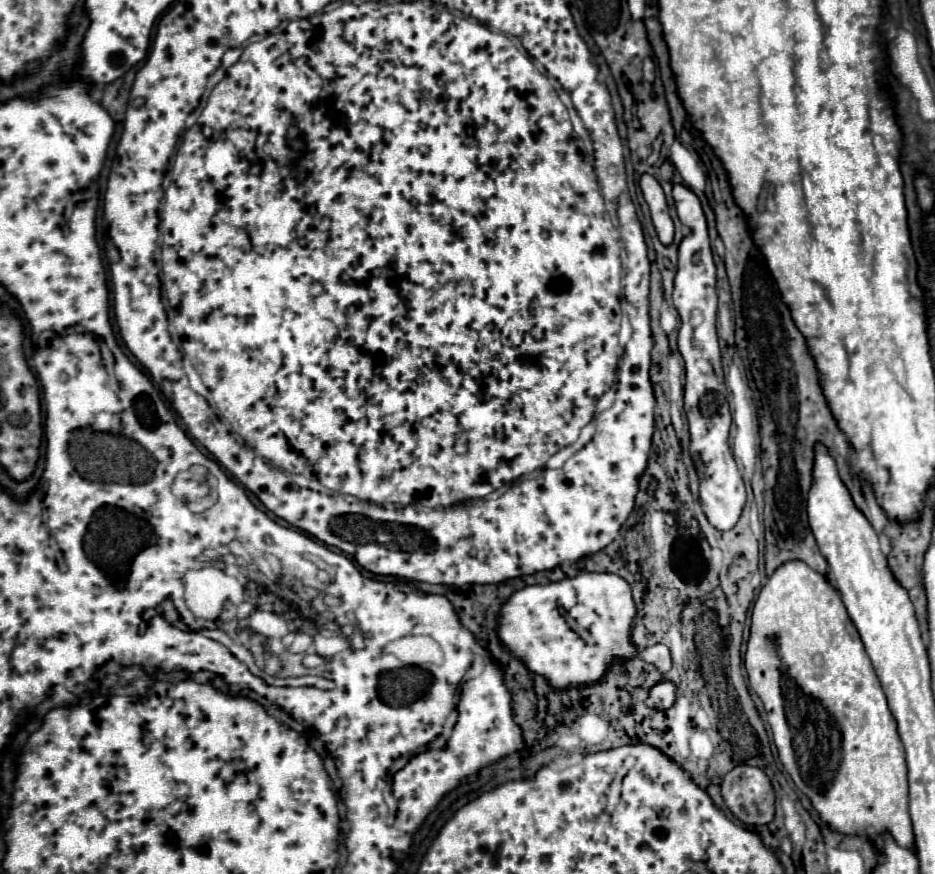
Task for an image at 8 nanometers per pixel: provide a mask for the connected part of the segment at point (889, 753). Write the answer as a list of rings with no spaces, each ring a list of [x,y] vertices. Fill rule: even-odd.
[[[794,560],[784,562],[766,582],[766,586],[760,590],[758,600],[752,608],[752,628],[750,628],[750,640],[744,656],[744,666],[748,672],[748,682],[764,702],[764,710],[768,716],[768,724],[772,728],[772,738],[778,748],[778,756],[786,772],[792,776],[798,790],[802,790],[814,804],[814,808],[820,812],[820,818],[828,822],[836,832],[842,834],[864,834],[866,828],[874,828],[876,834],[882,834],[888,830],[892,838],[910,850],[914,850],[914,834],[912,834],[912,822],[908,814],[908,768],[906,768],[906,752],[902,746],[902,740],[898,738],[898,726],[894,722],[894,716],[890,714],[886,694],[878,682],[878,676],[874,674],[874,666],[870,662],[870,656],[866,654],[866,648],[862,646],[862,640],[858,638],[858,630],[852,624],[846,606],[838,594],[838,590],[830,584],[830,580],[816,570],[810,570],[806,562]]]

